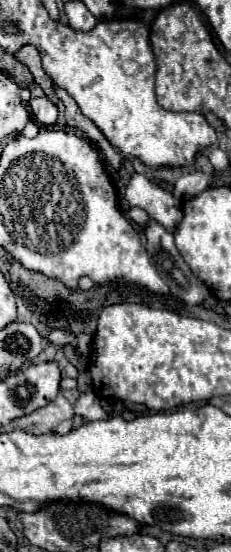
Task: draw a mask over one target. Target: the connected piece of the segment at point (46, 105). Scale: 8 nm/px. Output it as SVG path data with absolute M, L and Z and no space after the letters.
M32 98L30 100L30 108L32 108L32 114L34 114L34 120L42 126L52 126L56 124L56 116L58 116L58 110L56 106L46 98Z

